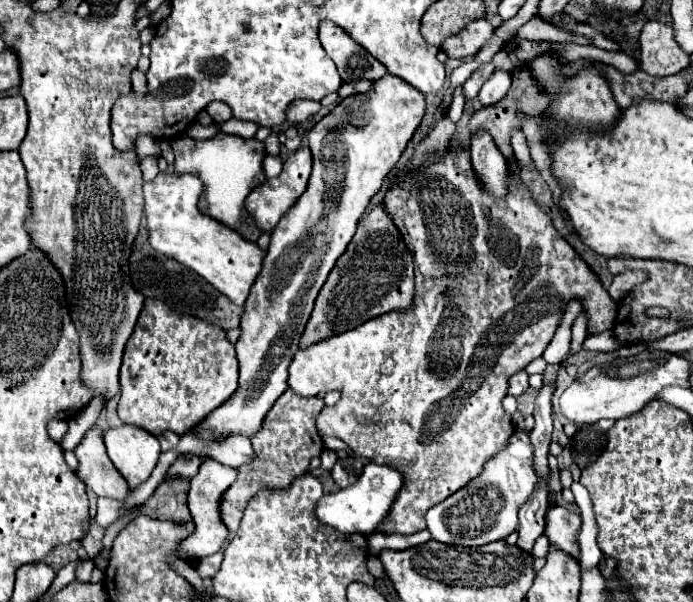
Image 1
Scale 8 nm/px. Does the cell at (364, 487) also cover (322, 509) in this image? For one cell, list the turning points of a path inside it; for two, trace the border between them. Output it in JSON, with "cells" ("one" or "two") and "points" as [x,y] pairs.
{"cells":"one","points":[[344,502]]}

